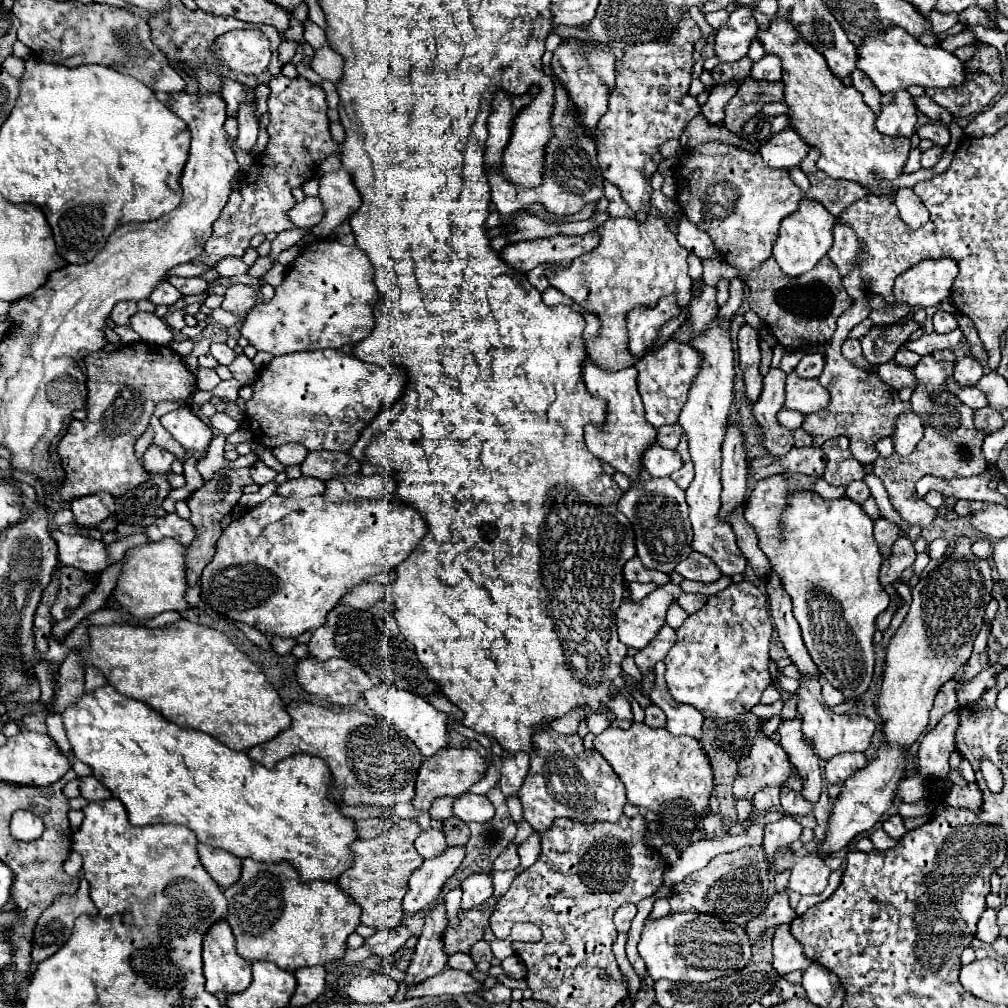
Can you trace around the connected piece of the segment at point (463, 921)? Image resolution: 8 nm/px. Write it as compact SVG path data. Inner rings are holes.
M492 896L480 906L474 907L468 912L460 909L458 928L446 928L444 932L444 950L448 954L454 952L468 952L472 944L483 939L484 926L489 924L490 916L496 908L497 900Z

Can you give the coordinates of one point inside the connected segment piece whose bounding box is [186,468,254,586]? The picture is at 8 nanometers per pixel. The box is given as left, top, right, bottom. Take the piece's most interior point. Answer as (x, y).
(215, 499)

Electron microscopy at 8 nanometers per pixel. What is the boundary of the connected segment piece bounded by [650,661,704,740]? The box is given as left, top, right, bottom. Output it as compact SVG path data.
M660 661L655 666L656 672L656 686L650 694L650 700L662 708L662 712L666 714L666 730L672 732L674 736L680 736L680 734L686 734L686 736L692 736L696 740L700 740L700 734L702 734L702 722L704 722L704 716L694 708L694 706L688 706L688 704L680 704L676 700L672 700L672 696L668 694L668 688L664 686L664 674L666 666L663 661Z

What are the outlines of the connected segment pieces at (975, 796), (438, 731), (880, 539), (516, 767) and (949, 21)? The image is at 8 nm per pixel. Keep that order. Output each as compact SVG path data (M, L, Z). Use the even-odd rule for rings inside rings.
M968 782L966 786L952 786L946 794L946 802L956 808L976 810L982 806L982 792L976 782Z
M380 682L378 686L372 686L370 690L366 690L364 694L366 706L370 710L374 710L378 716L386 718L388 722L394 720L394 726L402 732L406 732L406 736L418 746L418 750L426 757L436 754L436 750L444 748L448 742L448 716L440 710L436 710L430 702L426 702L422 696L414 694L408 688L400 688L394 682Z
M878 518L874 520L874 540L880 548L880 554L882 558L890 558L892 554L892 546L894 542L900 538L900 528L884 518Z
M506 754L502 760L502 778L500 778L500 790L506 798L518 796L518 790L522 788L524 778L530 770L530 758L528 754Z
M934 9L930 12L929 18L935 34L946 32L947 29L950 29L958 22L958 14L942 14Z

